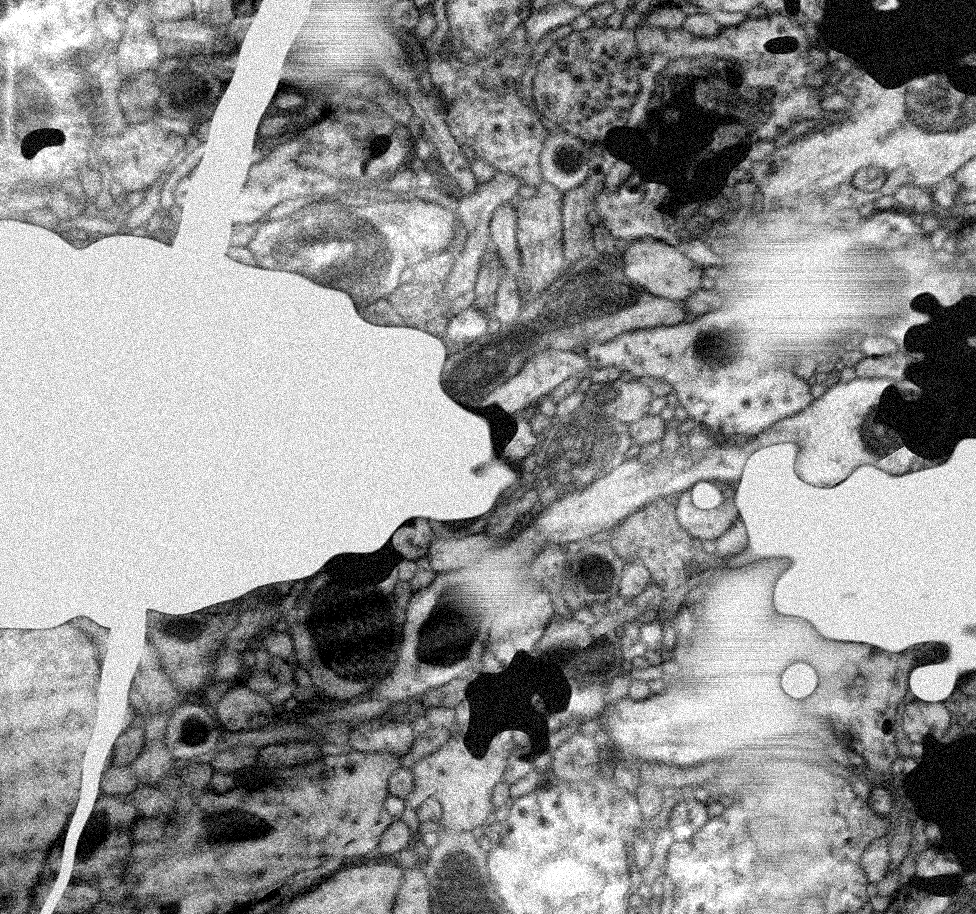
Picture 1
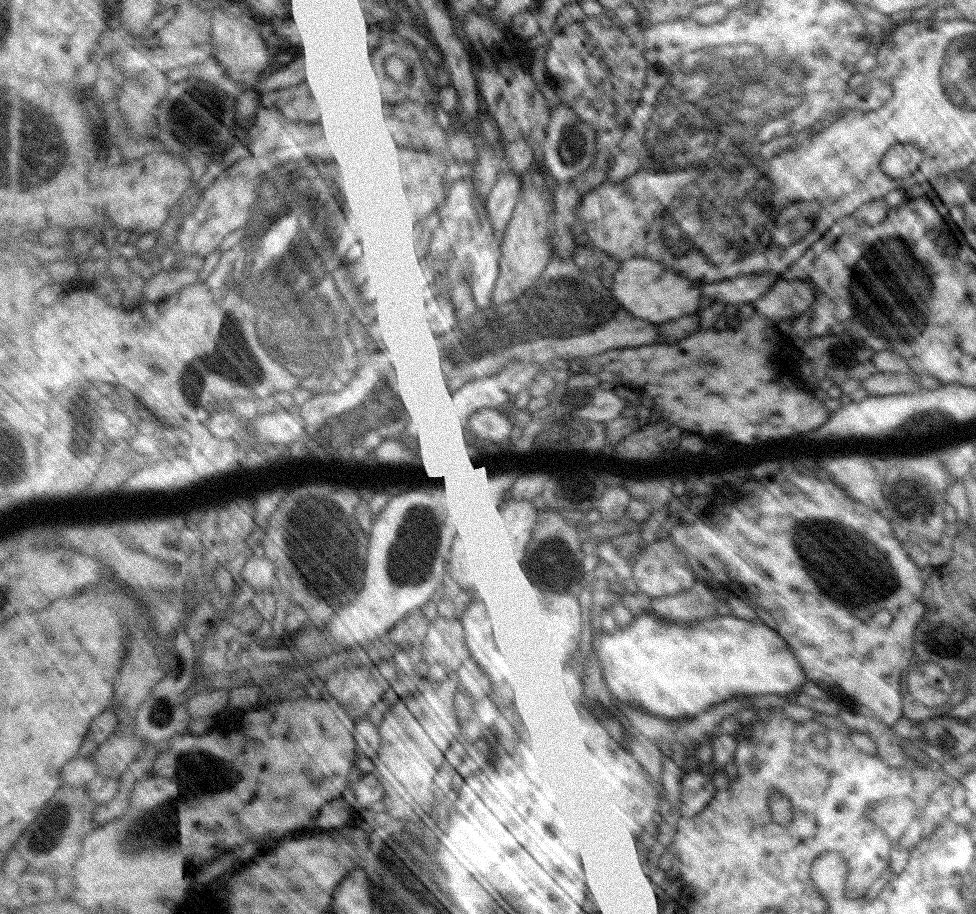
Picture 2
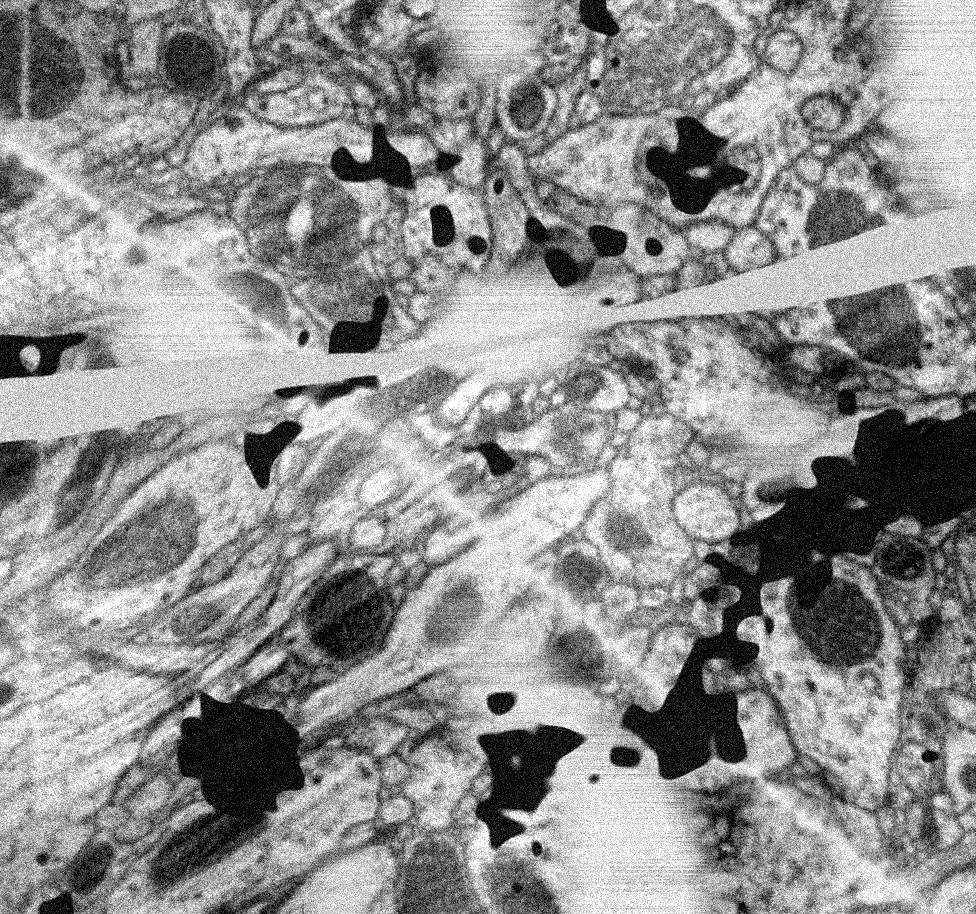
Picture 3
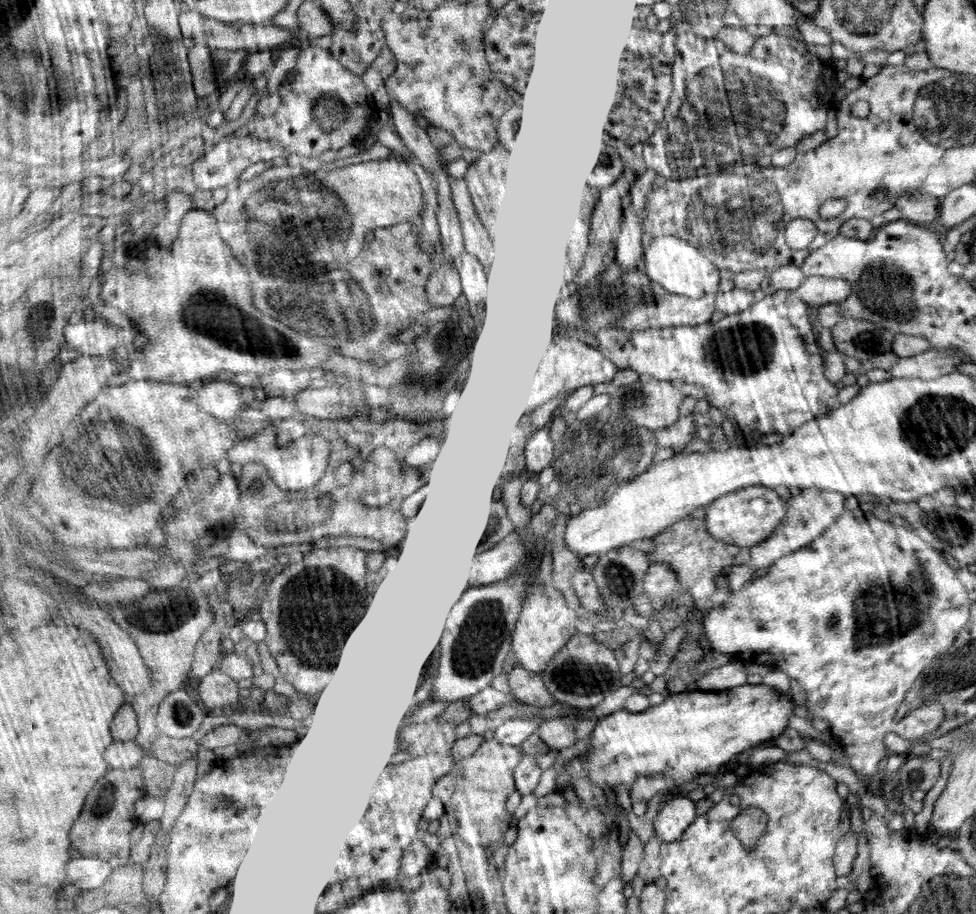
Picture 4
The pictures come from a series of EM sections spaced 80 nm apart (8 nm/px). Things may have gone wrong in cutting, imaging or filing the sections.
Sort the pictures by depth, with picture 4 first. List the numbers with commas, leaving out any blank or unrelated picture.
4, 1, 2, 3

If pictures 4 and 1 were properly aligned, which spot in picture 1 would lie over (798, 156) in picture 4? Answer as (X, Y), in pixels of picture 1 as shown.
(780, 144)

